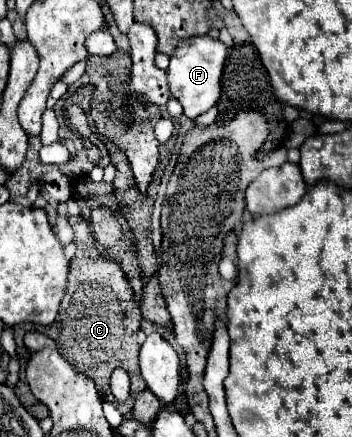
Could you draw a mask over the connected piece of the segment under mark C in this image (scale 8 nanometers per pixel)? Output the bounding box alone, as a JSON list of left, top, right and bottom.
[34,219,146,417]

